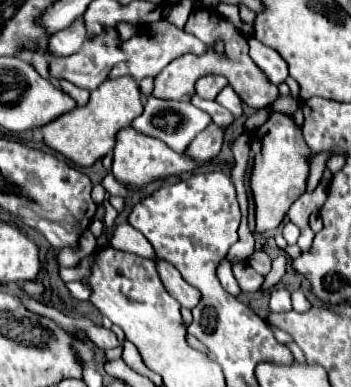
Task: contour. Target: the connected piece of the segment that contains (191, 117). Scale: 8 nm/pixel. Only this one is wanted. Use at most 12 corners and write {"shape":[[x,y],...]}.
{"shape":[[148,96],[132,126],[184,152],[210,114]]}

